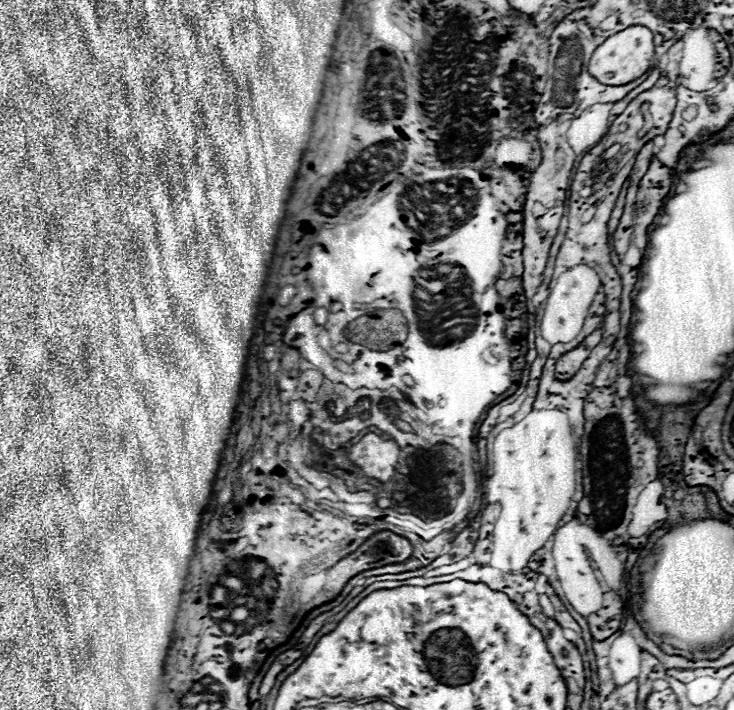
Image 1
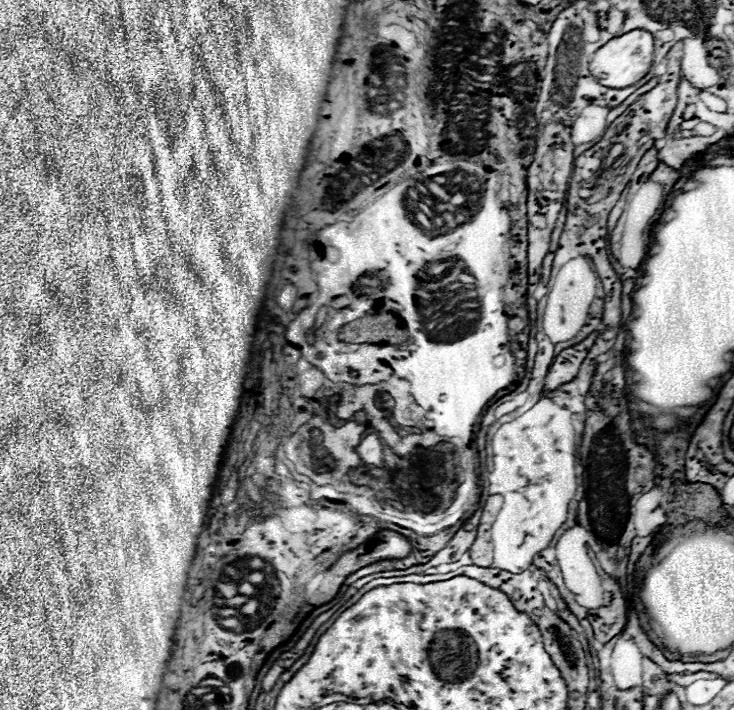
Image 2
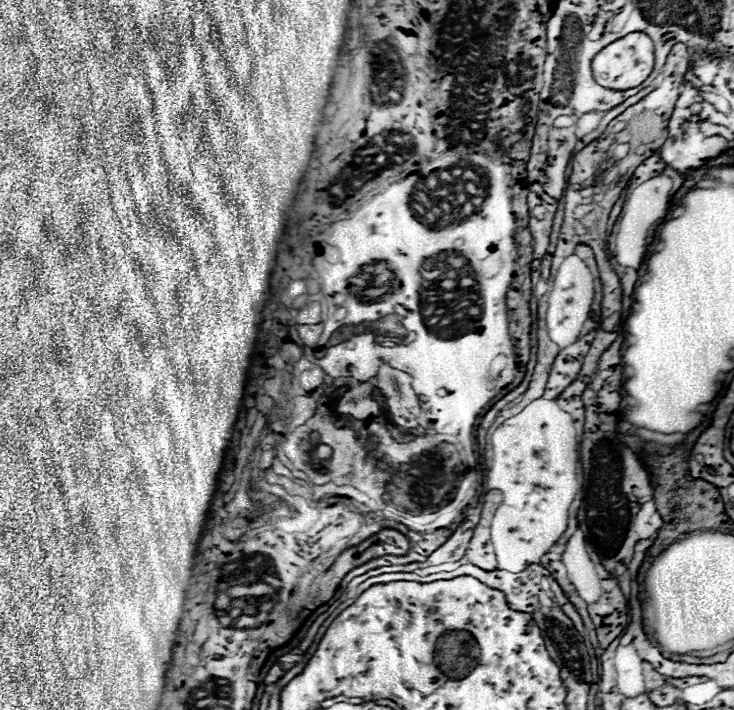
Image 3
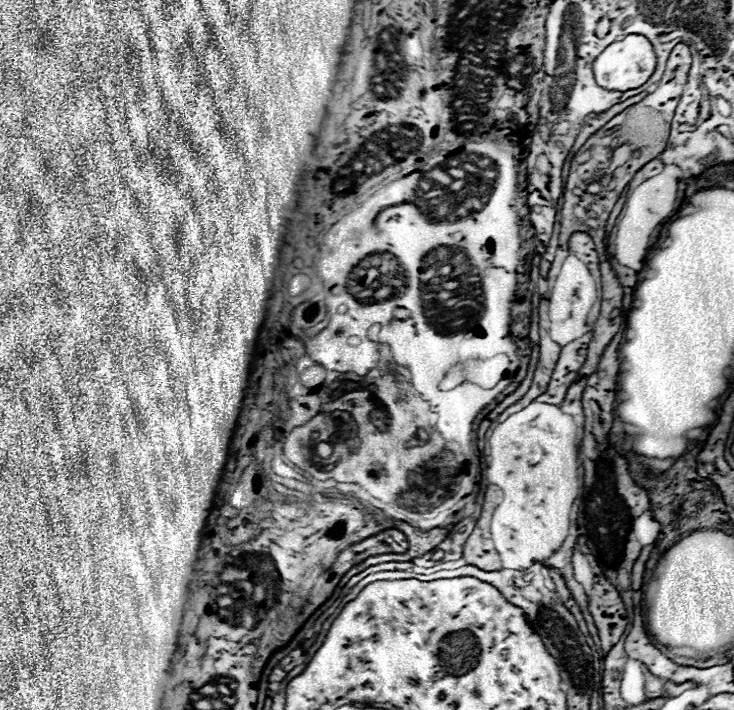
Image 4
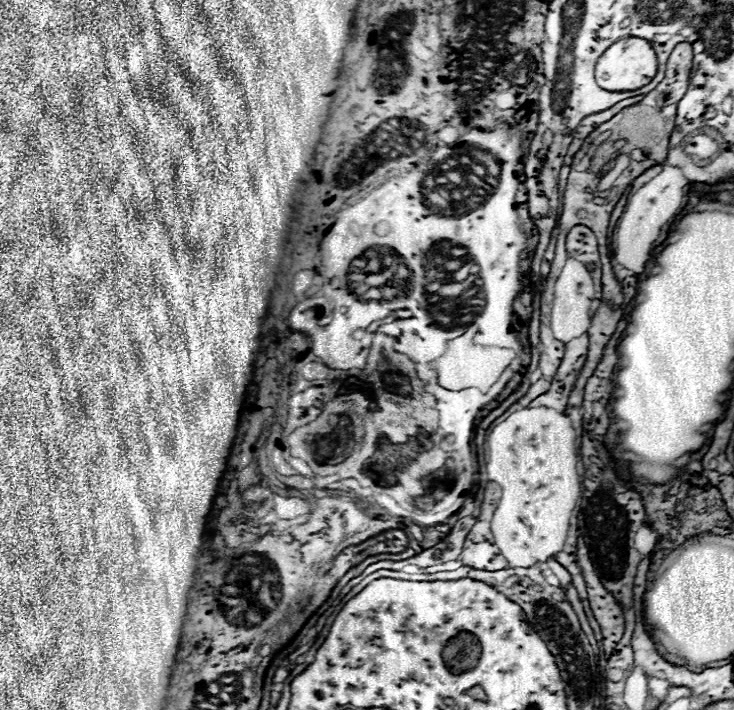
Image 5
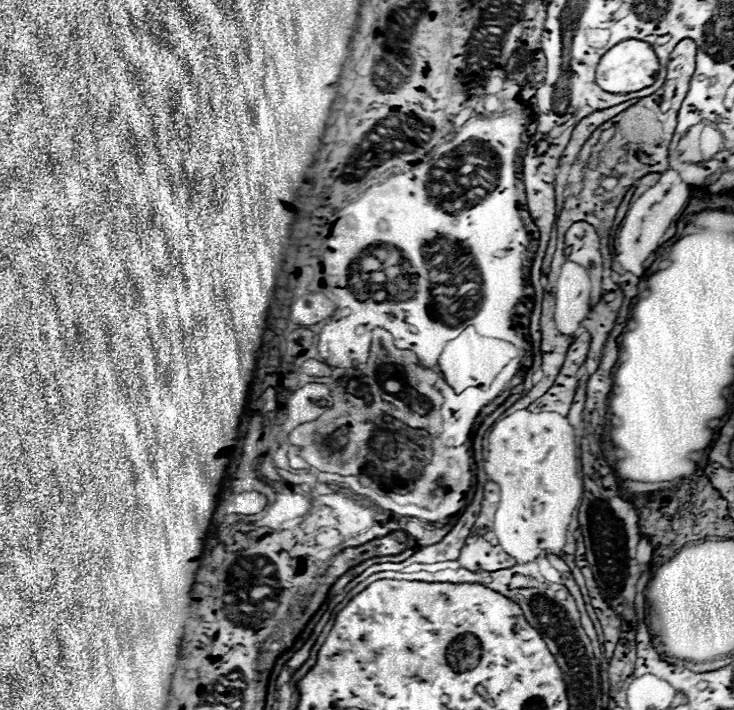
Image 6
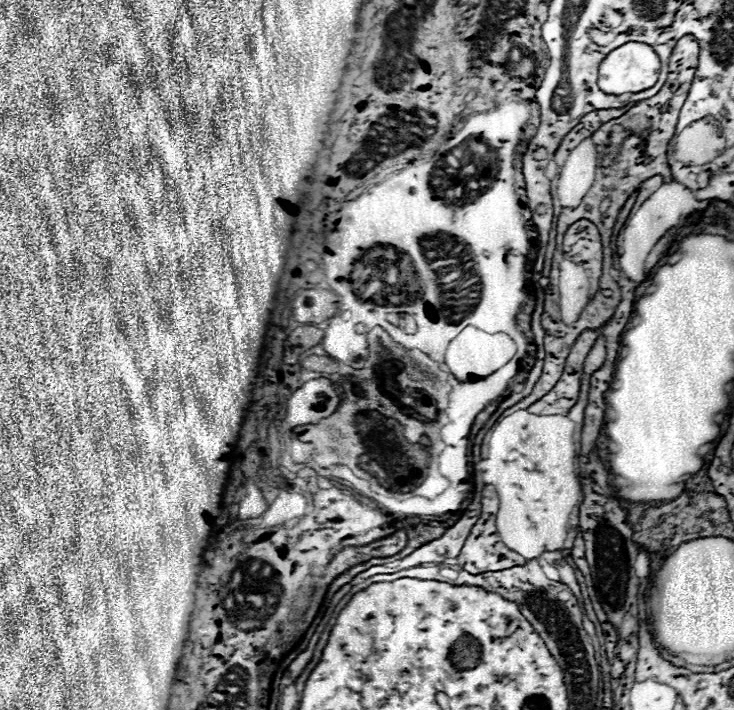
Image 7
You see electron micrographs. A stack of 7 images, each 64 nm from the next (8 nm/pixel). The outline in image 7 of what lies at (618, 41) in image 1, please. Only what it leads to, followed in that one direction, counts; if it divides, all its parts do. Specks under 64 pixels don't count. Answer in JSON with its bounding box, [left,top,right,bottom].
[598,42,660,94]

